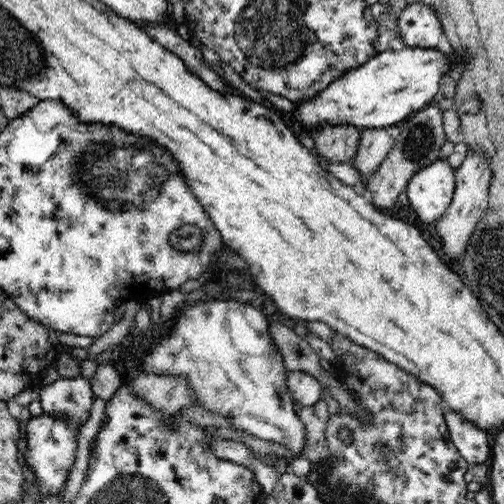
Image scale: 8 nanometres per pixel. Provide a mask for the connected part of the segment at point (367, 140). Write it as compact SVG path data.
M392 125L386 128L364 128L362 130L357 154L352 160L354 165L362 171L362 184L366 185L371 172L379 166L379 163L392 150L400 133L400 125Z

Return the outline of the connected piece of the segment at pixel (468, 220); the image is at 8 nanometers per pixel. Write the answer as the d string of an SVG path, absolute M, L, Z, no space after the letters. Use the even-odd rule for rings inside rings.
M467 151L465 160L455 169L455 191L448 210L438 219L436 232L442 239L442 250L452 260L464 256L471 234L489 205L489 188L493 180L492 162L484 151Z

